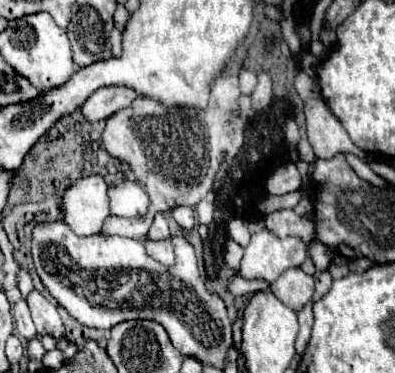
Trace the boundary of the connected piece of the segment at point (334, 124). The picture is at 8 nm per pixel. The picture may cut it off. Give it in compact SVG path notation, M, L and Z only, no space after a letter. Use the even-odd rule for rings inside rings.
M299 71L295 77L295 89L305 103L305 117L307 117L307 135L309 143L319 159L329 159L337 153L353 153L367 161L365 151L357 149L351 141L337 117L329 111L325 101L321 99L319 91L313 89L313 77L305 71Z

